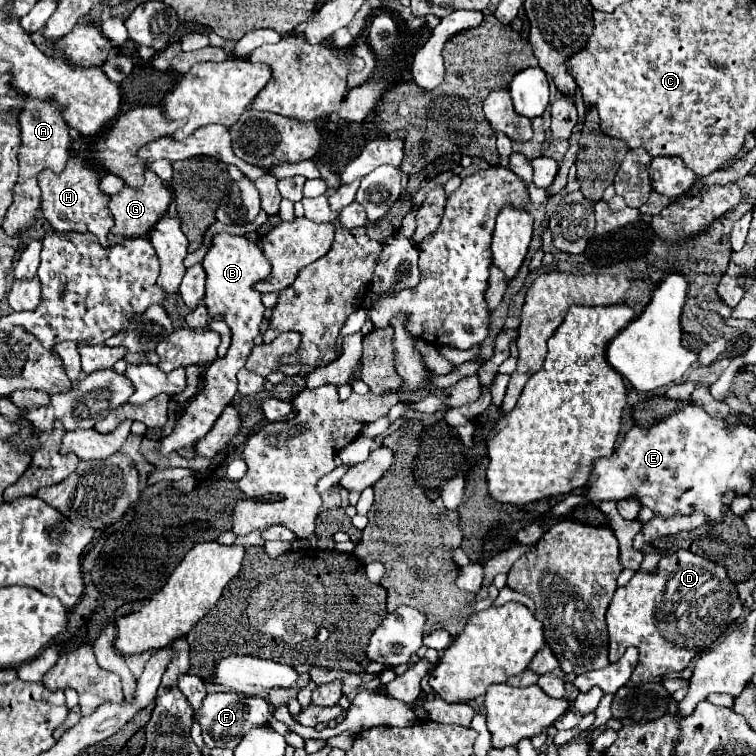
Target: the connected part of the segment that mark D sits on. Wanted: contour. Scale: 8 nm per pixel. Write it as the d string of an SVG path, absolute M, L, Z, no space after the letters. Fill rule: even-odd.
M679 549L673 555L661 557L653 573L637 571L625 587L617 587L611 605L607 609L607 627L609 627L609 661L617 663L627 647L635 645L639 649L639 667L633 671L633 681L647 681L653 677L663 677L671 671L683 671L693 657L707 651L741 615L743 605L739 601L735 583L727 577L727 571L699 555L693 555L685 549Z

